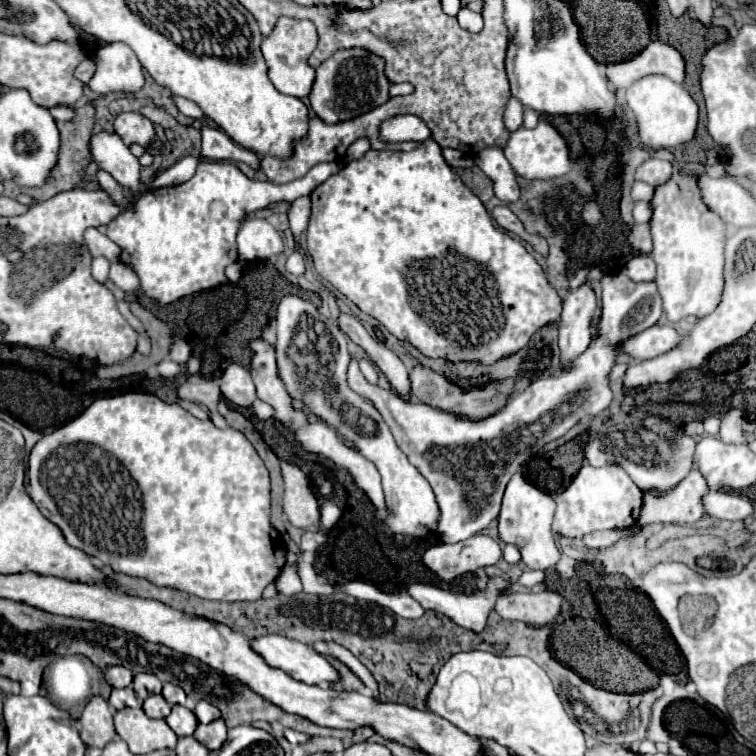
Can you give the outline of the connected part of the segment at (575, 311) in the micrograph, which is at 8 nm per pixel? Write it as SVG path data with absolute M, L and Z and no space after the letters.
M592 267L588 283L584 283L580 289L572 291L564 299L564 309L562 309L562 319L560 319L560 337L558 337L562 363L572 361L572 357L580 355L588 347L592 319L598 311L592 285L598 283L602 275L604 275L602 267Z

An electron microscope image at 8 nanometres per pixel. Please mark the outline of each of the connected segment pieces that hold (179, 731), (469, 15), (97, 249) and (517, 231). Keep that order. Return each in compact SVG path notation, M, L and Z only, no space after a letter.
M174 705L172 707L172 713L166 717L166 723L170 725L170 729L178 735L178 737L186 737L186 735L192 735L196 731L196 725L198 725L198 719L196 715L184 707L184 705Z
M462 7L462 9L460 9L460 13L456 15L456 19L458 19L458 23L460 23L460 27L462 27L462 29L474 31L474 33L482 31L482 27L484 27L484 19L482 19L482 15L478 15L478 13L470 11L468 7Z
M96 227L86 229L84 239L86 239L86 243L88 243L88 249L90 249L92 257L102 255L102 257L106 257L108 261L120 261L122 249L120 249L112 239L108 239L106 235L102 235Z
M506 205L494 207L494 209L492 209L492 217L494 217L494 221L496 221L502 229L506 229L506 231L510 231L510 233L522 237L522 239L528 237L528 233L526 233L524 225L520 223L520 219L518 219Z

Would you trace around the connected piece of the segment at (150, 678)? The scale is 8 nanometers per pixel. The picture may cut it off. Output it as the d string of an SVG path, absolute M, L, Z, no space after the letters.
M138 673L134 675L134 691L140 699L146 699L154 693L162 693L162 681L154 673Z

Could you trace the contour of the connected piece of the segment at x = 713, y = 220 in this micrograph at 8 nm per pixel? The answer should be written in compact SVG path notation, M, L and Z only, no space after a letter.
M676 171L654 189L652 197L652 259L658 265L656 287L662 297L664 313L670 321L680 321L690 315L706 317L712 313L724 291L724 245L728 225L710 211L700 195L698 173Z

